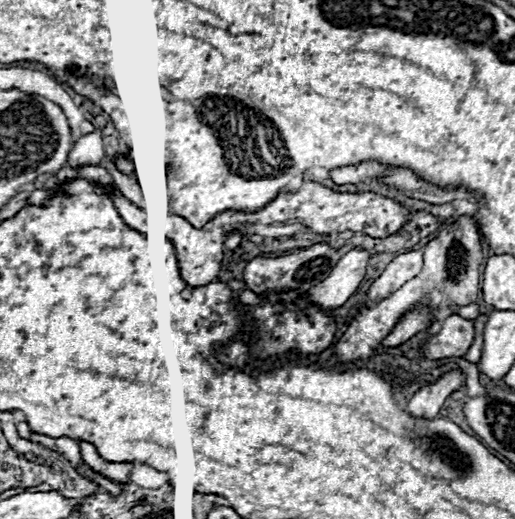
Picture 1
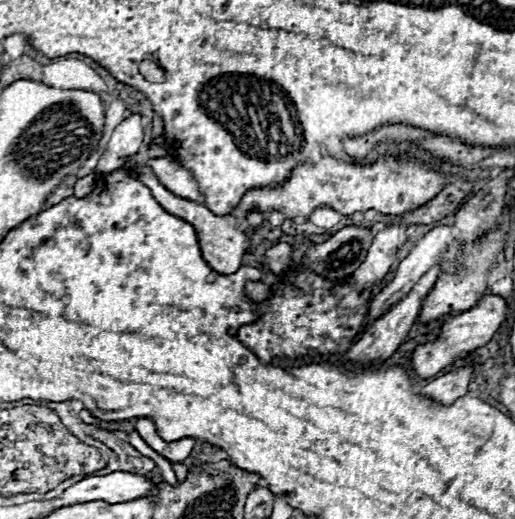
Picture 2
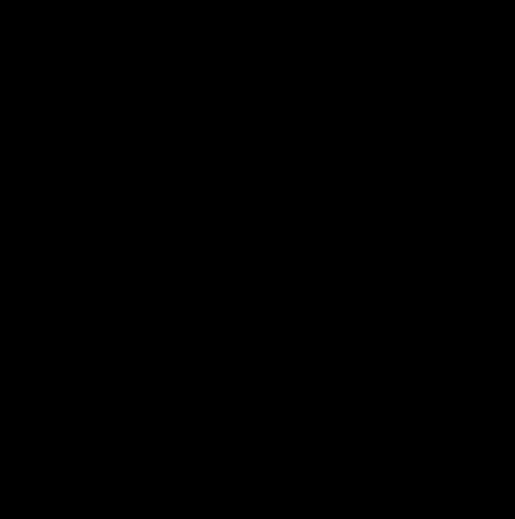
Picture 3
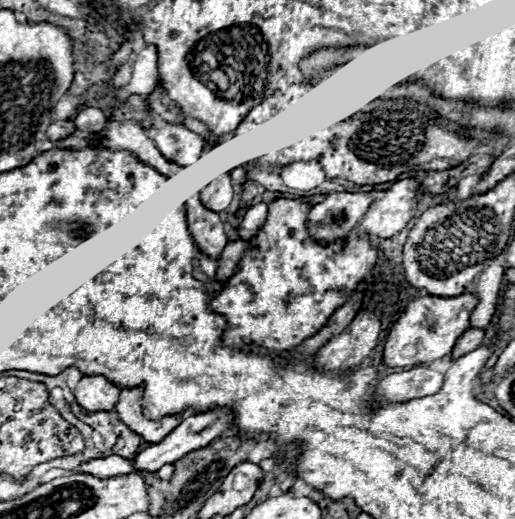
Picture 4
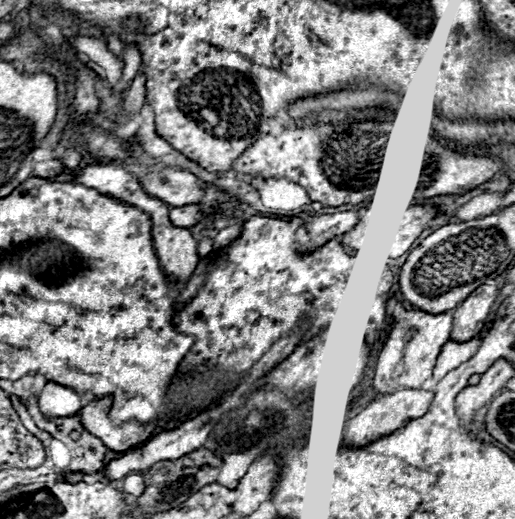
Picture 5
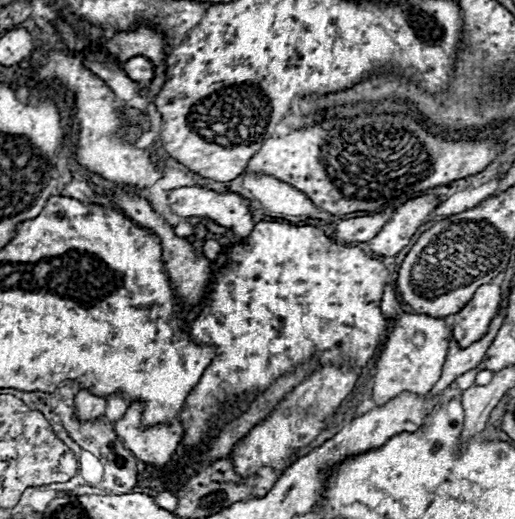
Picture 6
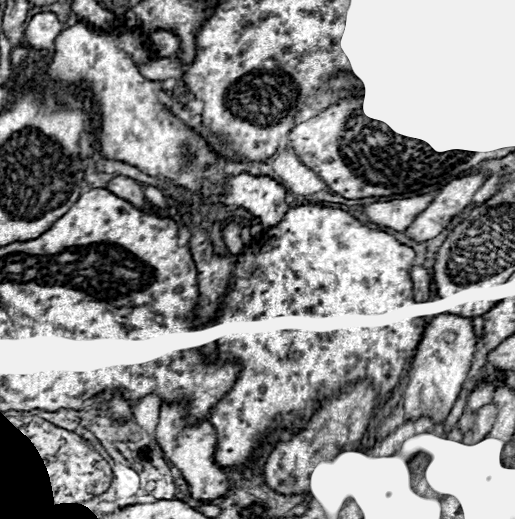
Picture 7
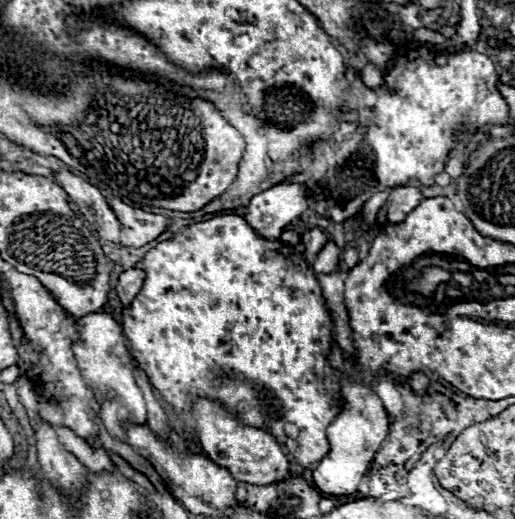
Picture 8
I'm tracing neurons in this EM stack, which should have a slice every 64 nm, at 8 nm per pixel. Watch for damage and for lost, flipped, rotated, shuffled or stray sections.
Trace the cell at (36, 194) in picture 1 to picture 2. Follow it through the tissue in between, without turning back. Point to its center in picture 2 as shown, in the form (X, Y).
(85, 184)

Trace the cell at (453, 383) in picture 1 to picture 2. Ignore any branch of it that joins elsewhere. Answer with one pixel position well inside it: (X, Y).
(451, 387)

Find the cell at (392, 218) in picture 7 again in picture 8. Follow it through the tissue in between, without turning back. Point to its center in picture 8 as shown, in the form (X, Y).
(139, 227)

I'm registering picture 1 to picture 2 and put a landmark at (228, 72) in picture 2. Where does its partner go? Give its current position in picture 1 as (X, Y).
(224, 91)

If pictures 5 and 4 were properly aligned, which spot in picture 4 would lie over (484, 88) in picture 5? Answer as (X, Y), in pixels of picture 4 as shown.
(491, 59)

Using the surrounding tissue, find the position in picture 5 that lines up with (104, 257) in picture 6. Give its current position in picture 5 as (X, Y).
(77, 242)

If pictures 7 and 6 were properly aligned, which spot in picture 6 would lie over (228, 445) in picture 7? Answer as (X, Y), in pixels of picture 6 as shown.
(192, 437)

